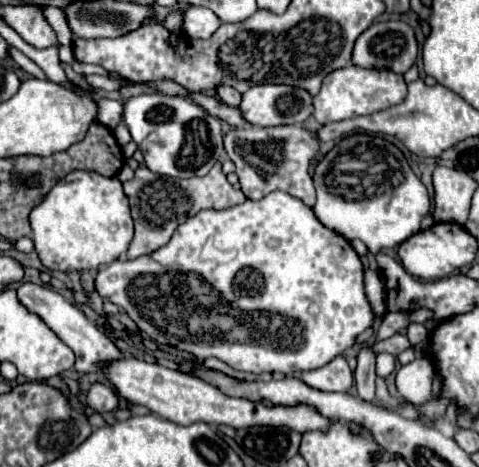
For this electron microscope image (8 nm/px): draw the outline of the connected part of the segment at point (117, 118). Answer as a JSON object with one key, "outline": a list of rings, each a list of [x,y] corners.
{"outline":[[[97,98],[99,104],[99,122],[107,128],[115,128],[123,122],[123,104],[109,98]]]}

